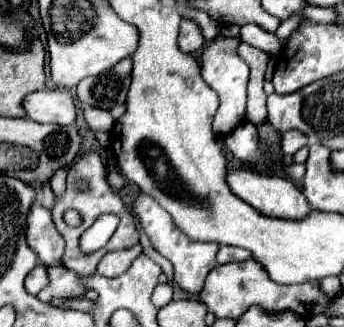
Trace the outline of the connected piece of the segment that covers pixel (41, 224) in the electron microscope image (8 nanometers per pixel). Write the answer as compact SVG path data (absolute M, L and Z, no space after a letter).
M35 203L31 213L29 213L27 223L29 223L27 243L37 253L39 261L43 265L47 265L47 267L61 265L63 251L65 251L65 241L57 233L57 229L55 229L55 225L51 221L51 211Z

